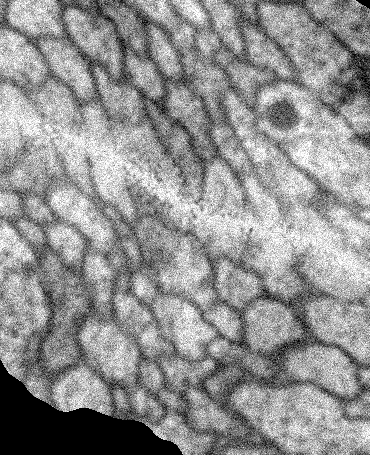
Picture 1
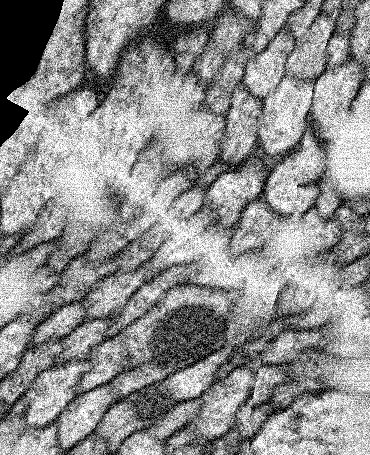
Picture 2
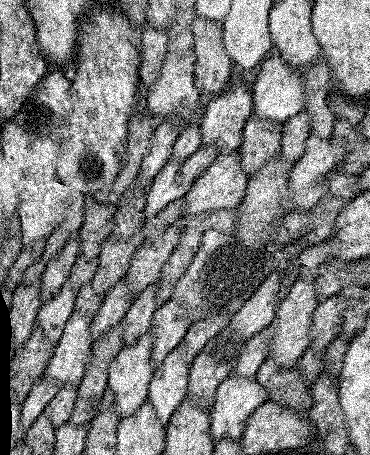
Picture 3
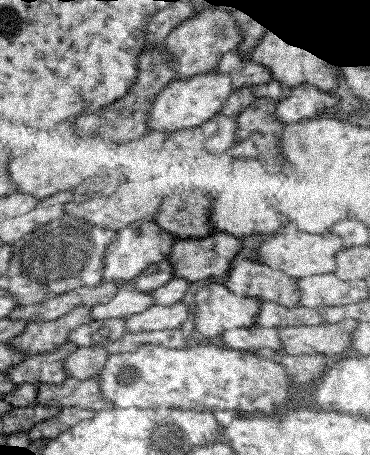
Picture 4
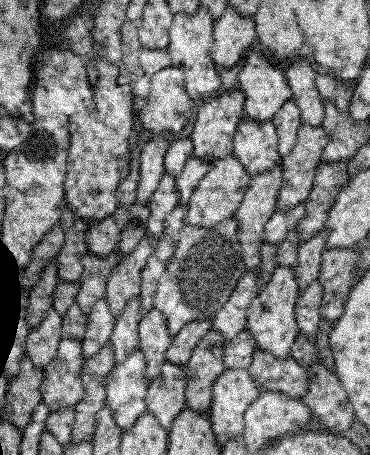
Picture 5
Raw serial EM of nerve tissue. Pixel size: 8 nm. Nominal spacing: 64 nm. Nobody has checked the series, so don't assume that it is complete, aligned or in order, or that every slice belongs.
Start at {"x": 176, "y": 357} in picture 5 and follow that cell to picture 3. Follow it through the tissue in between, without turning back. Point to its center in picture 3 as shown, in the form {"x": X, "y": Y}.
{"x": 199, "y": 334}

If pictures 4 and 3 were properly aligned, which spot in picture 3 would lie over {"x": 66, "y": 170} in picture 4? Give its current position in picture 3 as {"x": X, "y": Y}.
{"x": 291, "y": 314}

